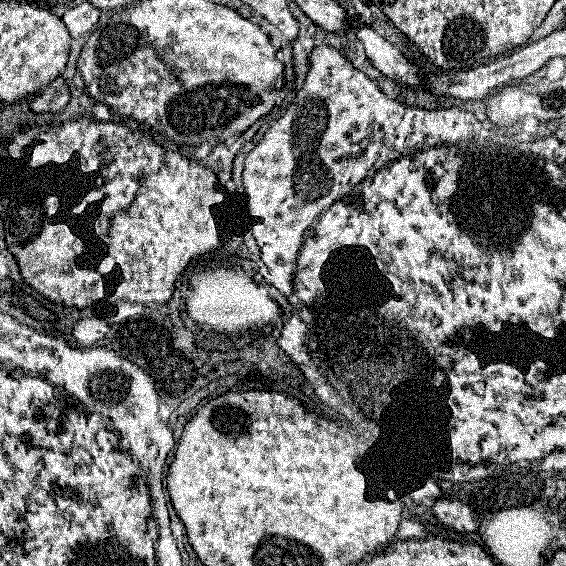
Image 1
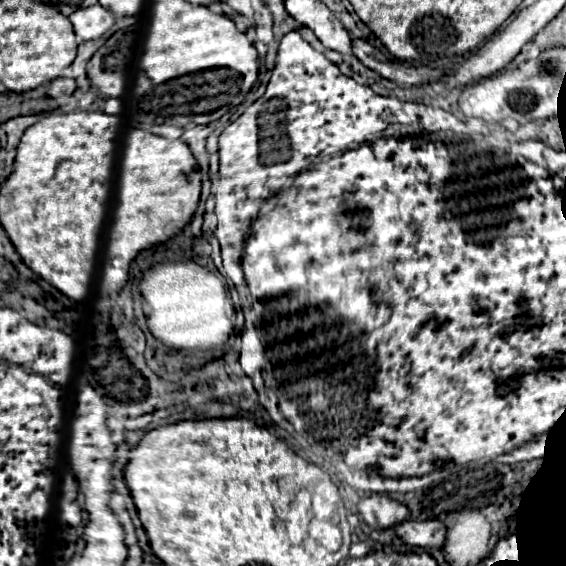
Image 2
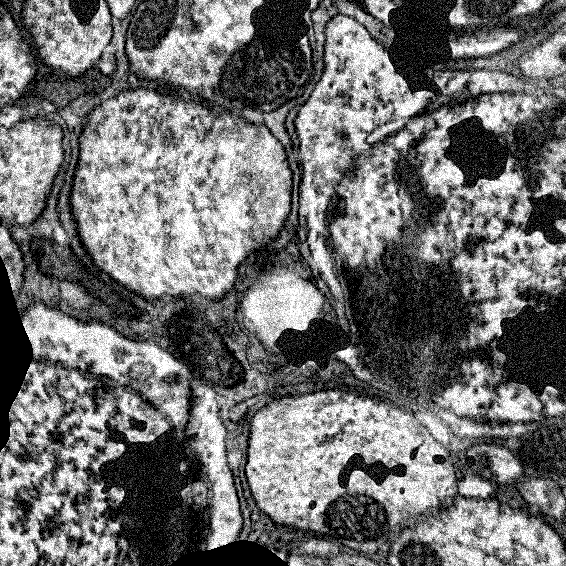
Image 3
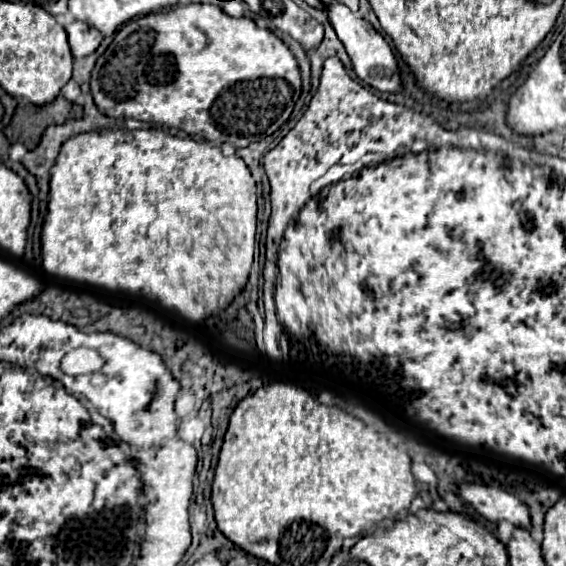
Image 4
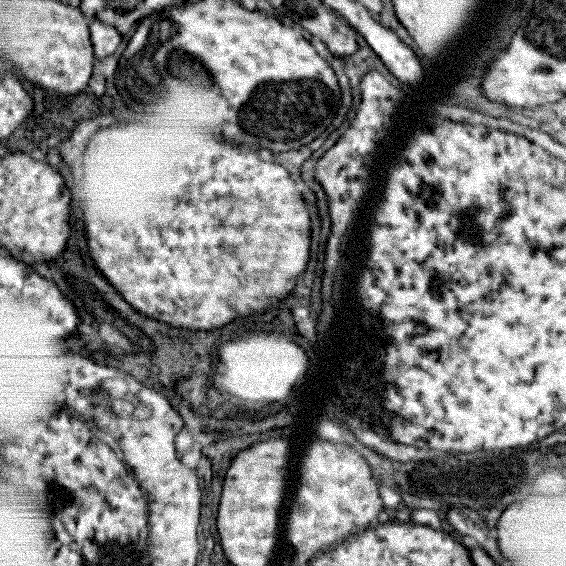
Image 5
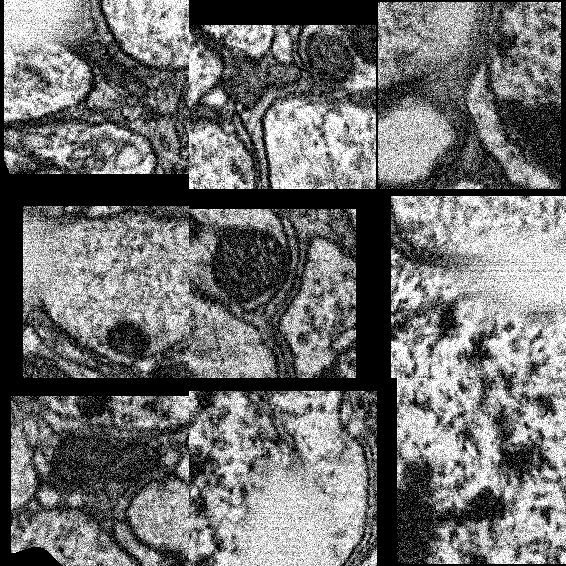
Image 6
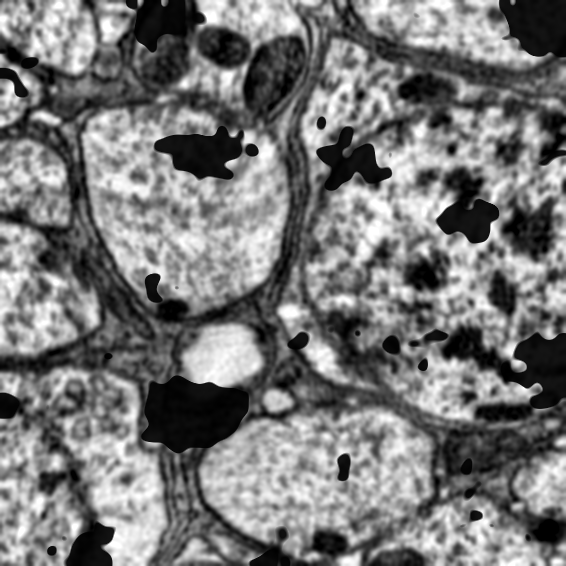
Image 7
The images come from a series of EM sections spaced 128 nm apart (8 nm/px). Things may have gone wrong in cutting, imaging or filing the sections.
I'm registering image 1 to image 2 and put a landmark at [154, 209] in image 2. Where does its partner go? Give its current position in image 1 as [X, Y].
[201, 240]

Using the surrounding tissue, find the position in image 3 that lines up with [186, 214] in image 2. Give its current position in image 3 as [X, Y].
[277, 205]

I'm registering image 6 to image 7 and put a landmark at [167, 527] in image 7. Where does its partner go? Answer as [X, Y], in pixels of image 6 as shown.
[363, 521]

